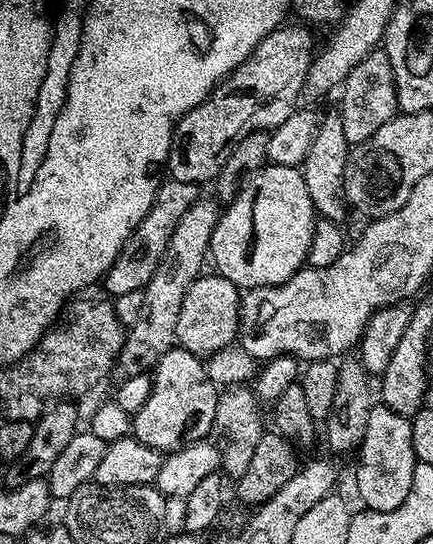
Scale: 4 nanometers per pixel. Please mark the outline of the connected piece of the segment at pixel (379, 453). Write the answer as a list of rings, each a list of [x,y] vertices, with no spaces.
[[[374,404],[367,419],[367,429],[361,440],[357,456],[355,483],[363,505],[380,513],[389,513],[402,505],[411,489],[416,457],[411,443],[412,422],[383,404]]]

